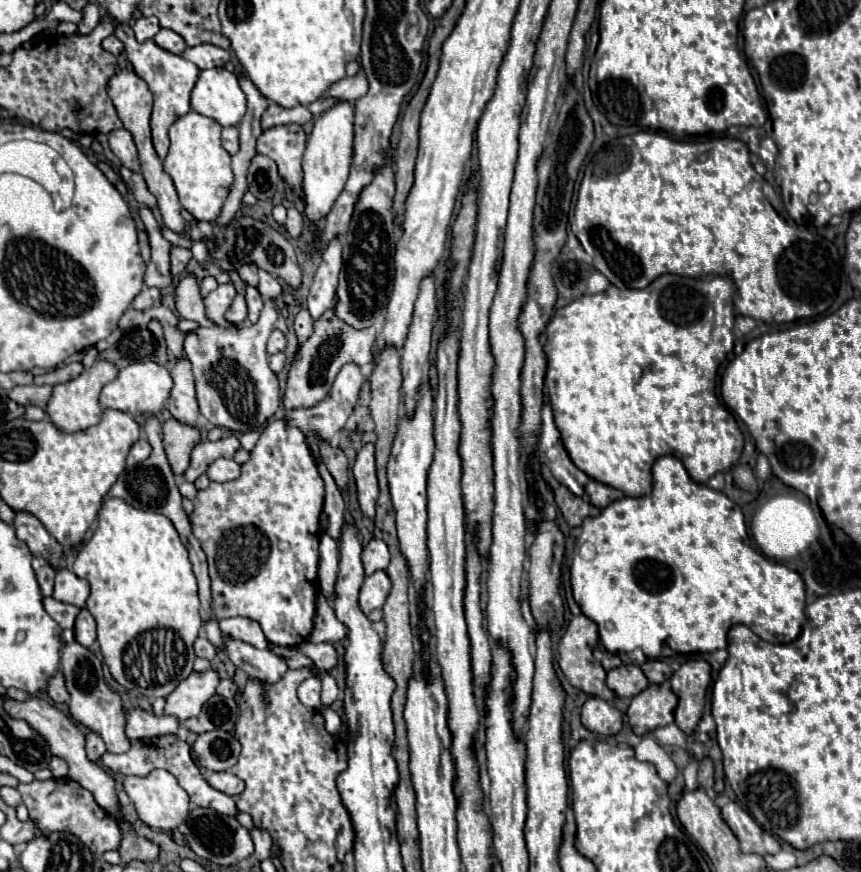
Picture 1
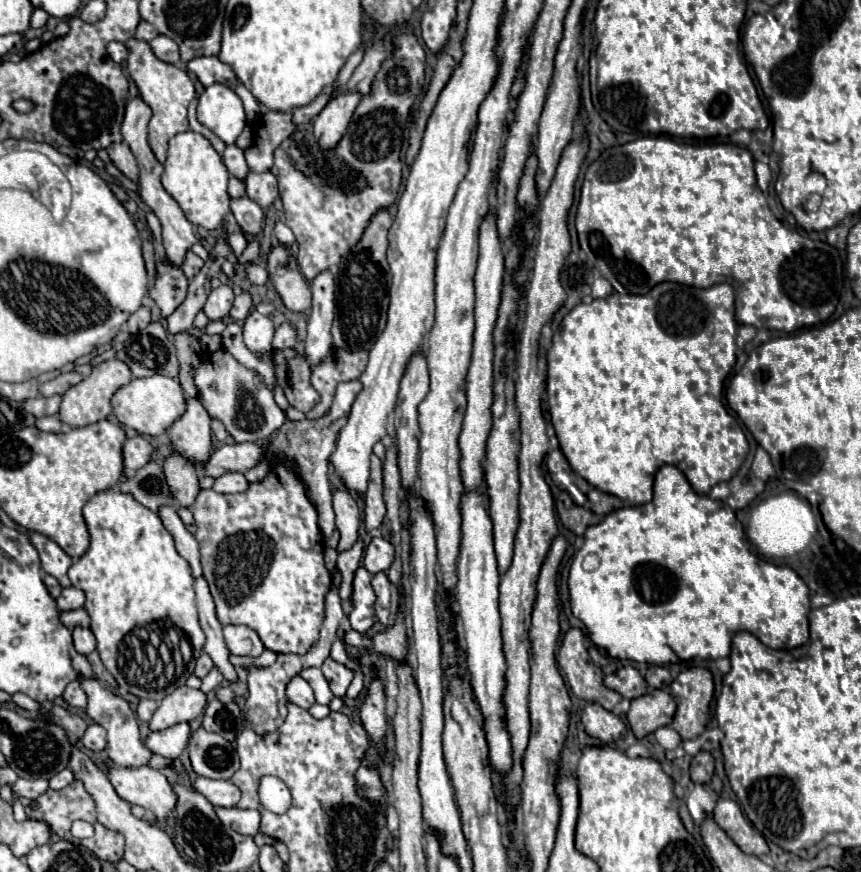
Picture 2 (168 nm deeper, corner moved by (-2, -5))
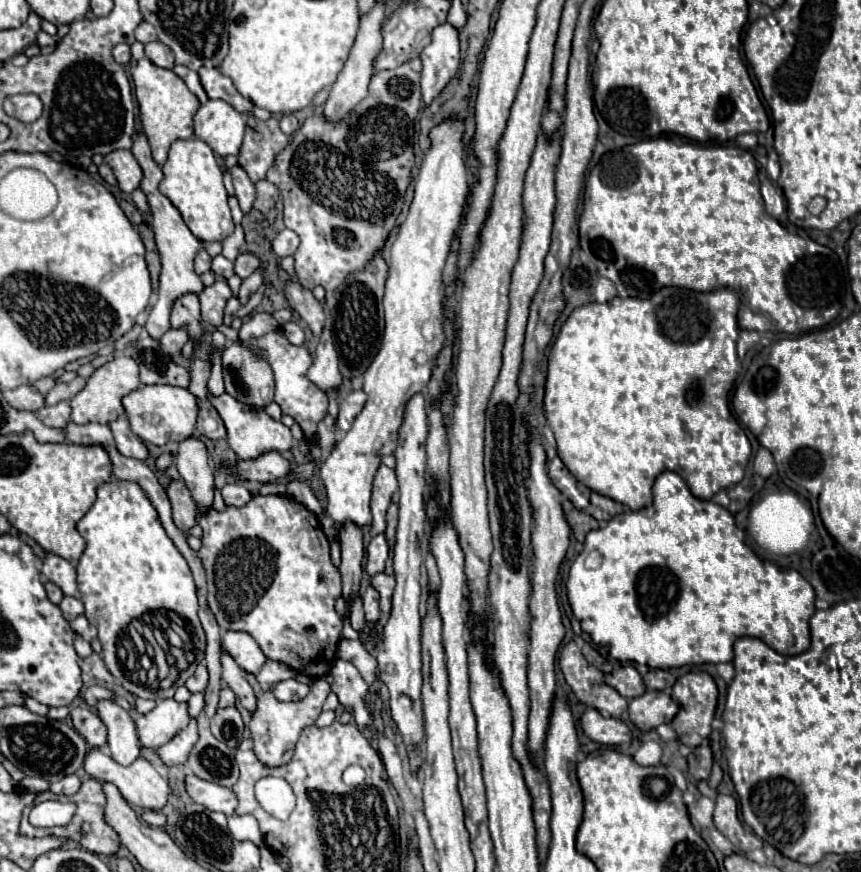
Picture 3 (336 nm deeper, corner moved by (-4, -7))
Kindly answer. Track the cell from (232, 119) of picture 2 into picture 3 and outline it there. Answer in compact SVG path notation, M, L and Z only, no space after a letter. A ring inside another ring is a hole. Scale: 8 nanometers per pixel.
M208 100L194 116L194 134L216 154L238 154L246 130L246 118L228 102Z

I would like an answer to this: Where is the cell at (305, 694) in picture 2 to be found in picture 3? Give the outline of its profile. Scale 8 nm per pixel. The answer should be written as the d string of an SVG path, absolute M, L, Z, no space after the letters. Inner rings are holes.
M282 680L278 684L274 684L274 694L278 700L282 702L290 702L290 700L302 700L306 698L306 694L310 692L308 684L302 684L298 680Z

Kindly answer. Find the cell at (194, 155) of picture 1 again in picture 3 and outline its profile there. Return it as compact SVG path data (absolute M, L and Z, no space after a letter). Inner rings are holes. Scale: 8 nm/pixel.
M176 140L168 152L168 160L162 166L164 180L160 182L160 192L170 198L170 202L180 210L184 222L198 240L224 240L234 232L234 222L230 216L228 194L222 184L222 170L216 164L212 148L198 140Z

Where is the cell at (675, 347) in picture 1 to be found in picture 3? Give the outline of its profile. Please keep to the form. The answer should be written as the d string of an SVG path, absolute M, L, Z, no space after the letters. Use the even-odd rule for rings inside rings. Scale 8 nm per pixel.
M662 288L660 292L656 292L656 304L652 300L616 296L604 304L590 302L586 306L574 308L574 312L568 316L568 320L560 328L556 342L550 350L546 396L544 396L546 418L554 432L554 438L558 442L558 456L562 458L562 462L566 462L566 468L590 490L594 490L602 496L608 496L616 502L622 502L622 504L630 506L632 510L642 510L642 508L650 506L652 484L654 484L656 476L664 470L674 470L676 474L680 474L686 480L686 484L690 486L692 494L700 500L710 500L722 488L738 484L742 480L744 470L750 460L750 442L746 438L746 432L738 426L738 422L732 418L732 414L726 406L726 396L731 394L741 371L736 350L736 341L740 332L737 314L738 296L728 288L706 292L706 296L698 294L694 290L686 290L686 288Z

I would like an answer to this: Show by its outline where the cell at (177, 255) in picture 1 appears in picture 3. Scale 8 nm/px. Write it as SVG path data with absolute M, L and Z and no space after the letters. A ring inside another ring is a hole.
M200 250L200 252L196 254L196 258L194 258L194 272L196 272L196 274L208 272L208 270L210 270L210 262L212 262L212 258L206 254L206 250Z

